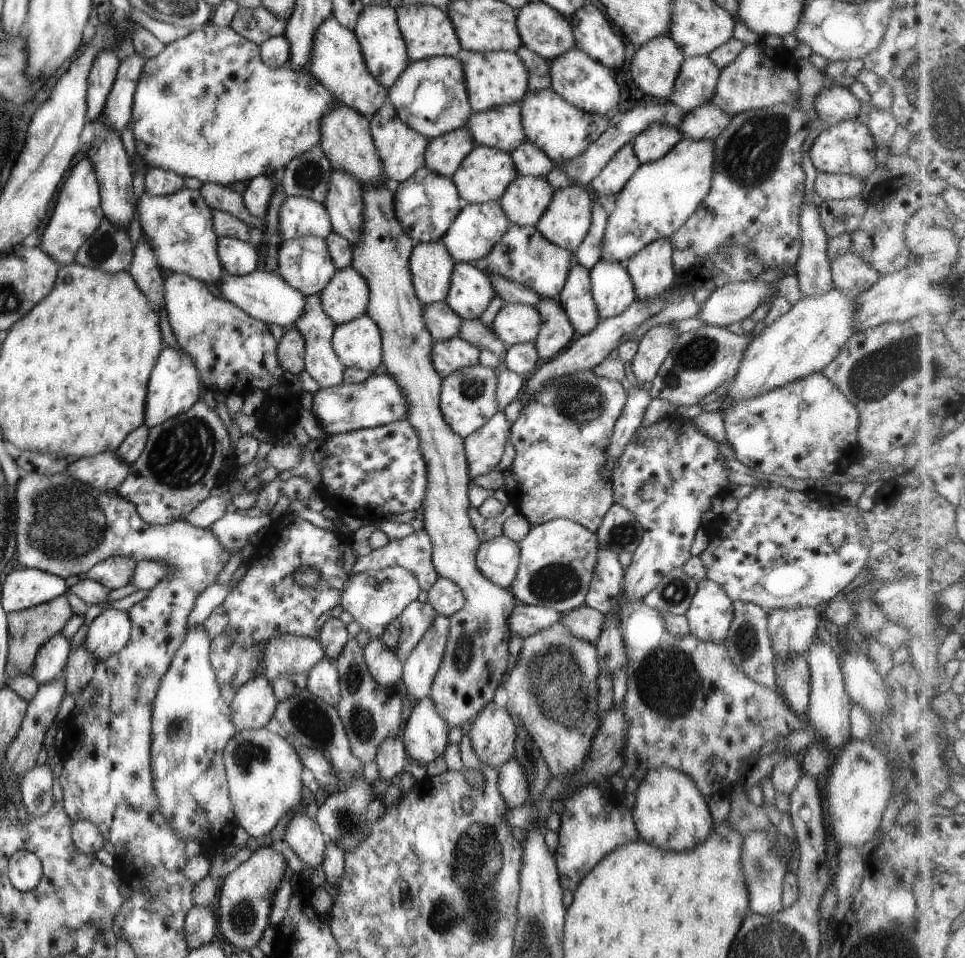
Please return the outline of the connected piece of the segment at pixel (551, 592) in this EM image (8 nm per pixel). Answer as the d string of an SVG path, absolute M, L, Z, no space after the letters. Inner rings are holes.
M556 518L530 527L527 534L517 544L520 546L517 570L508 588L517 603L553 609L561 616L582 604L589 580L591 580L595 560L597 560L595 552L598 540L594 532L573 521ZM578 550L586 550L585 556L579 557Z

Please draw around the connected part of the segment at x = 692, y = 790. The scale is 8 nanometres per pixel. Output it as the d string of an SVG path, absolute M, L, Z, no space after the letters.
M668 766L647 770L637 792L630 796L632 821L640 838L666 851L695 848L707 838L714 827L705 798L684 773Z

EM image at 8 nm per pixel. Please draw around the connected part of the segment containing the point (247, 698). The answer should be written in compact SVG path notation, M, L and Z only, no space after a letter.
M256 674L234 692L228 704L231 722L237 731L272 726L272 714L277 703L271 682Z

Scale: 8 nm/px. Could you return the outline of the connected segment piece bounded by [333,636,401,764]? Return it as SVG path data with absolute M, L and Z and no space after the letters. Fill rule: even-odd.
M353 636L346 640L333 663L337 669L340 696L334 709L342 719L351 754L363 764L369 763L376 757L378 746L384 738L397 736L401 724L399 690L379 686L373 680L365 664L362 648L357 645Z

